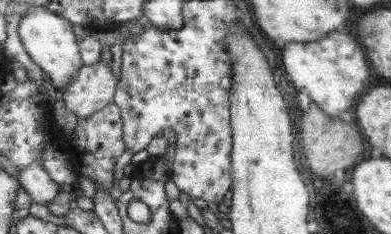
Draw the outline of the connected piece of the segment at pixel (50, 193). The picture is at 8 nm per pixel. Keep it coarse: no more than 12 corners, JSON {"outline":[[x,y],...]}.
{"outline":[[37,161],[20,171],[33,202],[48,206],[64,186]]}

